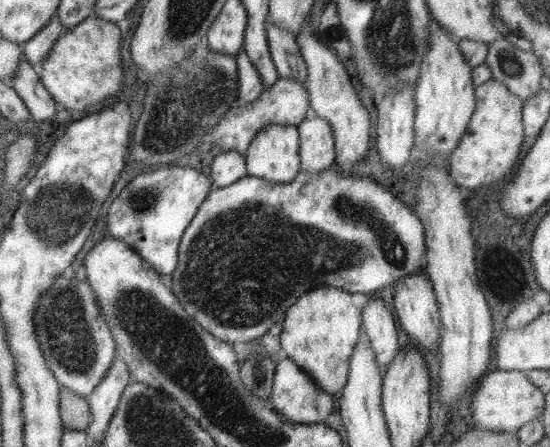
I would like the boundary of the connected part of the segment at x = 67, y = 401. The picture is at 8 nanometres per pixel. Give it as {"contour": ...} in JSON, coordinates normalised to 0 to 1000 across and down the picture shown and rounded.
{"contour":[[[118,866],[109,872],[109,928],[118,957],[129,962],[155,964],[167,942],[160,893]]]}

